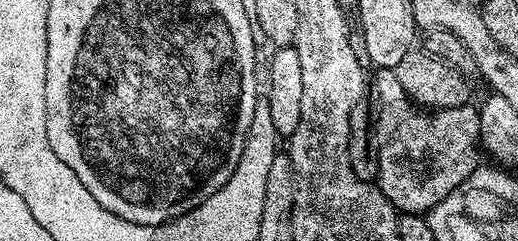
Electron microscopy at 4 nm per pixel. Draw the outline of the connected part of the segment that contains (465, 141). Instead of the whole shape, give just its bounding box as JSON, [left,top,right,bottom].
[374,69,480,215]

